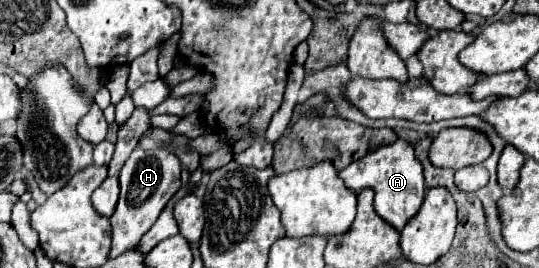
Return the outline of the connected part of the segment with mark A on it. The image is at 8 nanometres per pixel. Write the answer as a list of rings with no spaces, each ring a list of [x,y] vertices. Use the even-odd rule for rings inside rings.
[[[396,140],[394,144],[382,146],[358,162],[352,162],[348,168],[340,172],[340,178],[346,182],[346,186],[354,192],[360,192],[362,188],[372,188],[374,194],[374,210],[378,216],[382,216],[388,224],[392,224],[396,230],[402,230],[410,216],[418,212],[422,200],[424,200],[424,176],[422,176],[422,164],[414,154],[414,146],[406,140]]]

